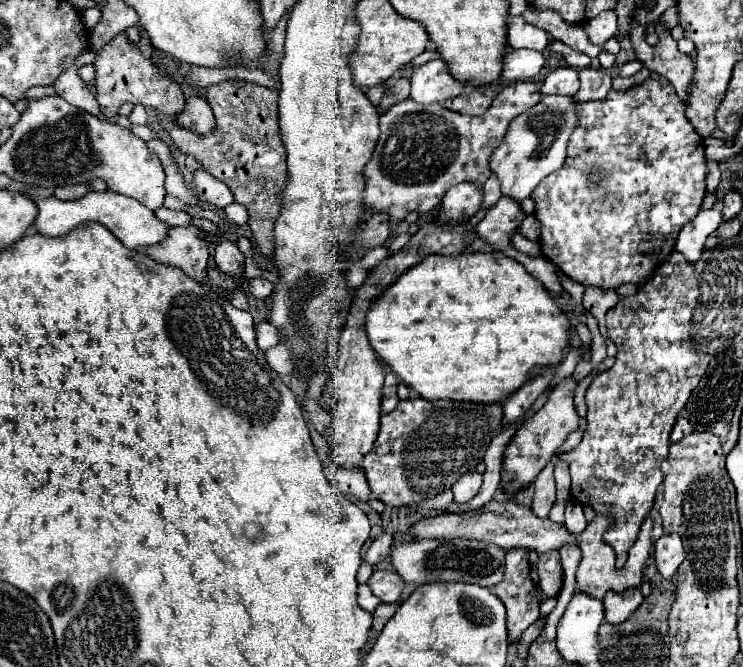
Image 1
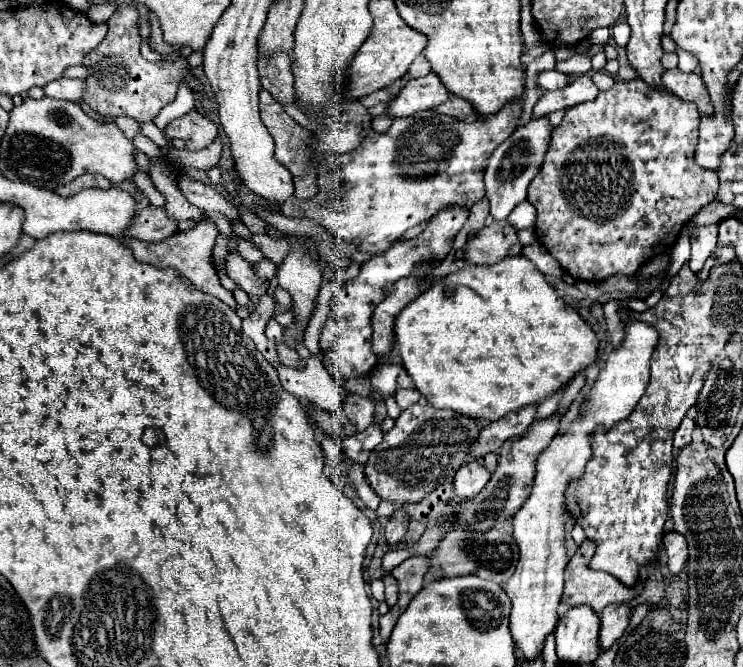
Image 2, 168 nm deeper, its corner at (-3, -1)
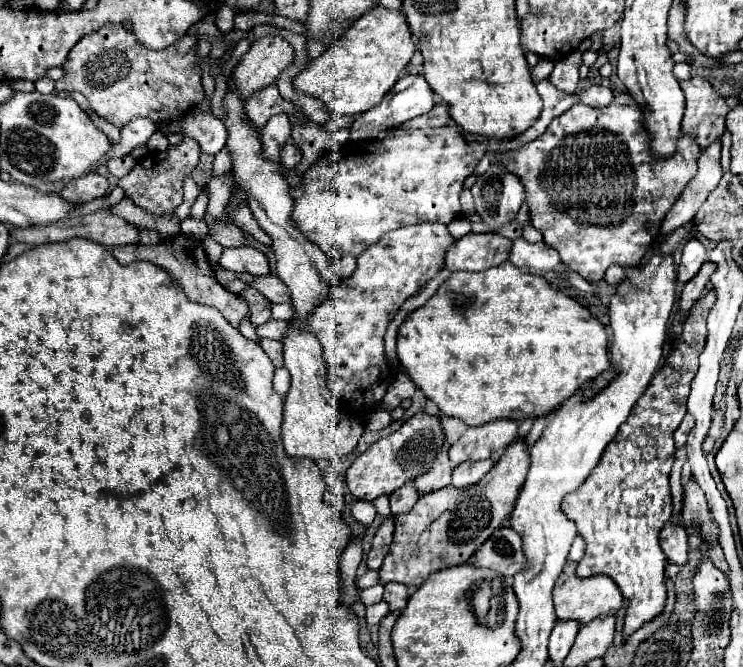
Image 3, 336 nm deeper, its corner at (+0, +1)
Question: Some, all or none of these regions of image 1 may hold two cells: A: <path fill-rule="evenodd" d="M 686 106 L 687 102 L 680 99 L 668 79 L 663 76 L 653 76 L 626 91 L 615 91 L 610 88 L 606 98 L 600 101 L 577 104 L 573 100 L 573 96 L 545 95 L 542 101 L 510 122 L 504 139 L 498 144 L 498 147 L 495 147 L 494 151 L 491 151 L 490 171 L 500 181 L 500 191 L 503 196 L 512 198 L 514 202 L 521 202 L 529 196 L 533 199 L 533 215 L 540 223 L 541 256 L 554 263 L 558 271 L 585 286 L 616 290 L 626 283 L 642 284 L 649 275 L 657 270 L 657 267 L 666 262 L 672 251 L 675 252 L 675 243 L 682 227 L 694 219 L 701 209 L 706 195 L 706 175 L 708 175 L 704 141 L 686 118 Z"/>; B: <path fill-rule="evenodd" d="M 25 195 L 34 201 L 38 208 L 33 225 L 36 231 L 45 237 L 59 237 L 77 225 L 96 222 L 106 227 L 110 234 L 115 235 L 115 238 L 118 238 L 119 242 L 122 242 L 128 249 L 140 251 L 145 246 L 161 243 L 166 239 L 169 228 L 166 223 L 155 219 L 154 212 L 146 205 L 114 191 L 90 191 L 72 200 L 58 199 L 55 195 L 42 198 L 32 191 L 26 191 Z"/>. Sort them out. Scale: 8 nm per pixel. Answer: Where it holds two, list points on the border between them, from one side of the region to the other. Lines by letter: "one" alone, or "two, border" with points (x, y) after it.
A: two, border (577, 104), (577, 121), (569, 134), (563, 163), (550, 172), (529, 195)
B: one

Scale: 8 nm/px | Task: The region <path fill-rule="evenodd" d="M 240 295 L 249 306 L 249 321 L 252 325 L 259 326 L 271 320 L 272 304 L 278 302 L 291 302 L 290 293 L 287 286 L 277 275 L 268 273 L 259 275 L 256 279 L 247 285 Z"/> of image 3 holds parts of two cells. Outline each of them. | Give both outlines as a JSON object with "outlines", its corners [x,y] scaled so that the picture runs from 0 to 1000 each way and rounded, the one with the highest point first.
{"outlines":[[[[361,409],[359,412],[349,412],[345,418],[334,426],[342,430],[347,439],[355,441],[367,456],[374,453],[392,453],[390,439],[386,436],[386,429],[373,412]]],[[[332,427],[323,442],[335,459],[336,475],[335,481],[339,487],[349,489],[365,480],[366,453],[361,447],[355,445],[355,441],[347,439],[342,430]]]]}

